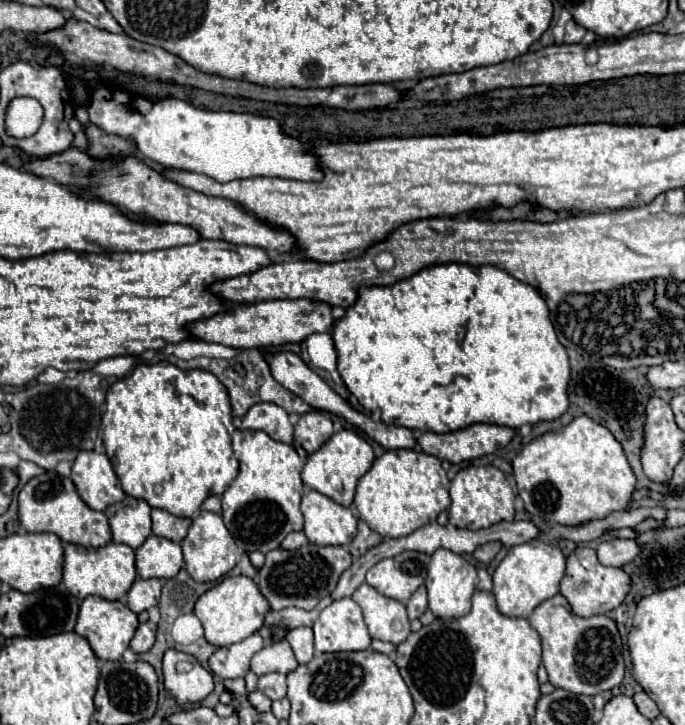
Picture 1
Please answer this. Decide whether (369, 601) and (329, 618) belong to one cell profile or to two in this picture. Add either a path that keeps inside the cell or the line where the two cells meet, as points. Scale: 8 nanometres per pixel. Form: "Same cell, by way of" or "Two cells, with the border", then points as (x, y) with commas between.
Two cells, with the border (351, 597), (362, 608), (364, 621), (368, 626), (370, 637), (373, 640)

